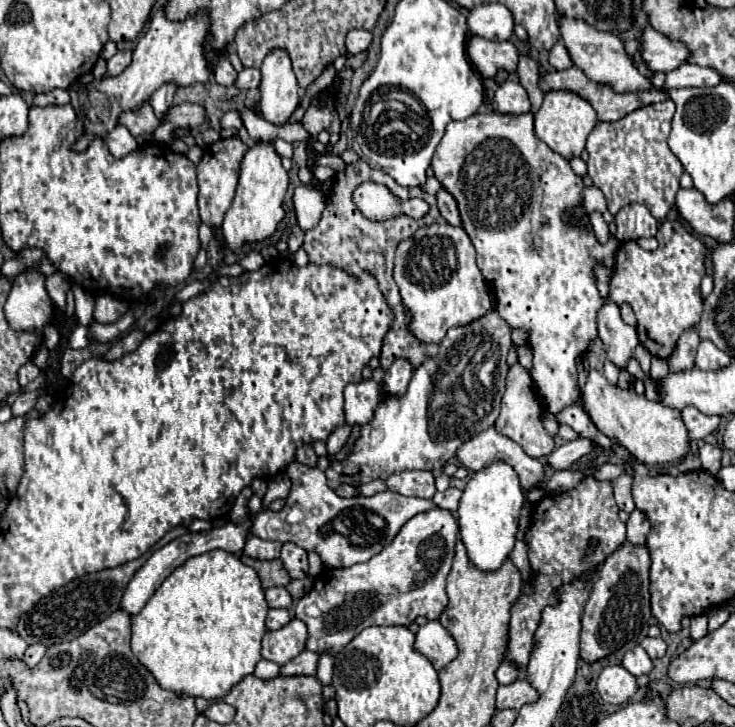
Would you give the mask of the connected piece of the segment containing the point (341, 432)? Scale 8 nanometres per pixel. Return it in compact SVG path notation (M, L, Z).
M349 424L337 426L337 430L333 430L333 434L331 434L329 440L327 440L327 450L329 450L329 454L341 452L341 448L343 448L345 442L349 440L349 436L351 436L351 426L349 426Z

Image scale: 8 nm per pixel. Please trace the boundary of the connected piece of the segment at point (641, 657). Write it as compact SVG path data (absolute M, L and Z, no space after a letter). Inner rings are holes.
M635 646L629 652L625 652L621 666L625 670L629 670L633 676L641 676L641 674L649 674L651 672L653 662L651 662L651 658L647 656L647 652L641 646Z

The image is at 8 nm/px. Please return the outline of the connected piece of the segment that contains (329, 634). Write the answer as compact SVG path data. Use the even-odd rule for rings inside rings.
M429 510L425 514L417 514L417 518L413 518L413 522L407 522L397 538L393 538L393 542L389 546L385 546L385 550L381 550L379 554L375 554L369 562L363 564L353 564L347 568L327 568L321 572L321 576L315 580L313 590L309 594L305 594L295 608L295 618L299 618L301 622L307 624L307 648L313 652L327 652L331 656L335 656L337 652L341 652L361 630L369 628L369 626L391 626L391 624L403 624L409 626L413 624L419 616L425 616L427 620L439 620L441 612L447 606L447 592L445 592L445 584L447 584L447 576L451 572L451 562L453 562L453 552L455 552L455 538L459 532L459 524L453 518L453 514L449 510ZM307 606L317 606L321 610L319 616L307 616Z

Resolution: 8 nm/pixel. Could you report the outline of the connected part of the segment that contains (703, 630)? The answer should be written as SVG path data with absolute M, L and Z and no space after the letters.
M705 614L693 616L693 618L691 618L691 628L689 628L691 640L697 642L697 640L701 640L705 634L707 634L707 616L705 616Z

